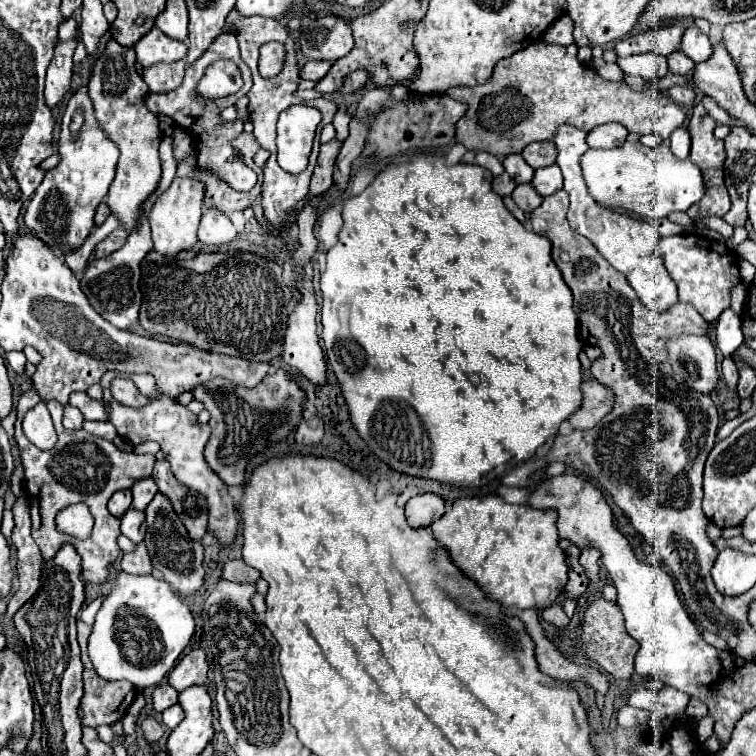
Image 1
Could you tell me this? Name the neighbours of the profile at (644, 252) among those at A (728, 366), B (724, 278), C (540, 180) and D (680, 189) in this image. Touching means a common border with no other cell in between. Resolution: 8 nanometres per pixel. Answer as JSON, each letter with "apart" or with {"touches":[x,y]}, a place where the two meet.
{"A":"apart","B":{"touches":[666,269]},"C":{"touches":[561,175]},"D":{"touches":[587,188]}}

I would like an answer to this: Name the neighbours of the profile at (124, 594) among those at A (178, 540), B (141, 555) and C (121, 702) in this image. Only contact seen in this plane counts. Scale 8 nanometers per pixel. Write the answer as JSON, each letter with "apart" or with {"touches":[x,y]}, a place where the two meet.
{"A":{"touches":[167,583]},"B":{"touches":[137,574]},"C":{"touches":[96,670]}}

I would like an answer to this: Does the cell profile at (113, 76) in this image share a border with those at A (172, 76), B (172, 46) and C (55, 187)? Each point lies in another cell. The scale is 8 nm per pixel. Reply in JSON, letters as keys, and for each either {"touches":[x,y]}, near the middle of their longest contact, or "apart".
{"A":{"touches":[145,83]},"B":{"touches":[134,52]},"C":{"touches":[105,135]}}

